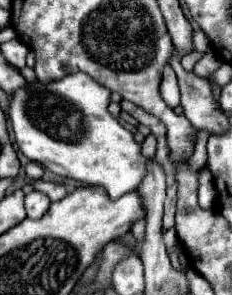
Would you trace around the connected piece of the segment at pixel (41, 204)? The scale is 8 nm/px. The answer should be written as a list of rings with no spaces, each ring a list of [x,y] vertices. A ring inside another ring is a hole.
[[[32,190],[30,194],[26,194],[24,206],[26,206],[26,214],[28,214],[28,218],[36,220],[36,218],[42,218],[44,212],[48,210],[48,206],[50,206],[50,198],[48,198],[46,194],[42,194],[42,192]]]

